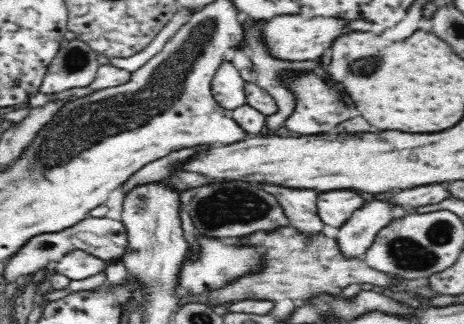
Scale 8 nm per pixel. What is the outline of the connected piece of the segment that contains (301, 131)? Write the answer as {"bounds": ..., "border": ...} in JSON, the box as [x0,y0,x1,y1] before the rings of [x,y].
{"bounds":[279,69,351,135],"border":[[[283,69],[279,73],[281,82],[287,86],[287,90],[291,90],[291,94],[295,96],[295,108],[293,113],[289,115],[289,118],[285,119],[285,126],[288,131],[297,133],[297,135],[317,135],[317,133],[327,133],[331,131],[337,123],[345,121],[345,119],[351,119],[351,109],[347,105],[341,105],[346,89],[337,83],[332,77],[327,75],[323,77],[323,73],[317,73],[311,69],[311,71],[294,71],[293,69]]]}

